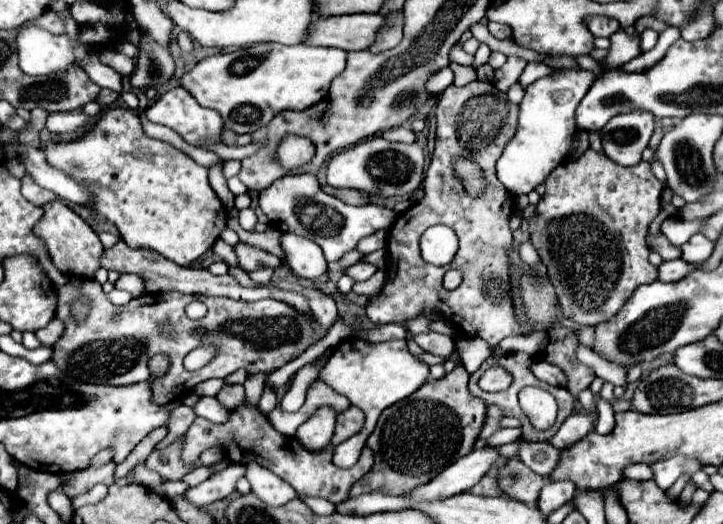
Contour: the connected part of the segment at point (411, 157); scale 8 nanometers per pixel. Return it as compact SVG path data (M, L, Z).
M373 136L331 156L327 162L327 184L333 188L359 188L367 194L401 196L421 186L423 172L425 156L419 144L395 144Z

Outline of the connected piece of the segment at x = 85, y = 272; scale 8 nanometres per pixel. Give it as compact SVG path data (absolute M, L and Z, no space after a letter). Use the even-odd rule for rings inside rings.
M53 200L43 206L45 214L41 222L35 224L35 236L39 236L49 252L51 262L69 276L77 278L93 278L95 272L101 268L101 254L103 254L103 244L99 236L89 228L85 220L81 220L73 210L69 210L61 200Z

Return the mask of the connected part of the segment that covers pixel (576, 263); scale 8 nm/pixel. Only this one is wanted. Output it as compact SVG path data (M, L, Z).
M587 150L575 162L563 162L545 180L545 194L537 204L537 214L531 222L531 240L549 270L551 282L557 290L559 306L565 318L581 326L597 326L611 320L617 310L631 298L641 284L651 284L657 268L647 260L647 228L659 212L659 198L663 184L653 176L649 162L623 168L611 162L603 152Z

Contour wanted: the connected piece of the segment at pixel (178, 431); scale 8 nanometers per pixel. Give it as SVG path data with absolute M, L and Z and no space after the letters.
M177 404L171 414L169 414L169 420L167 420L167 436L165 440L161 440L155 450L165 450L171 442L175 442L179 436L185 434L185 428L189 428L189 424L195 420L195 412L193 408L185 406L185 404Z

